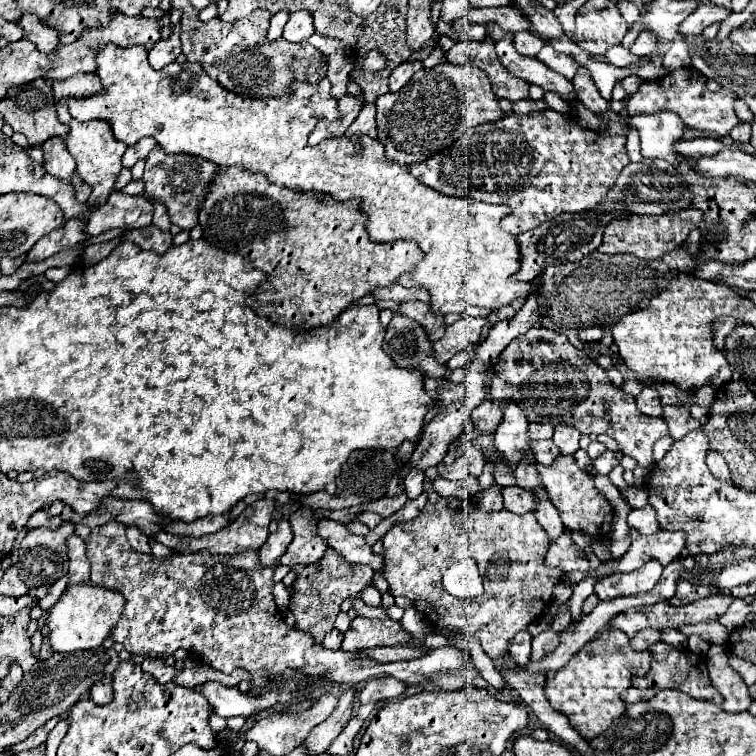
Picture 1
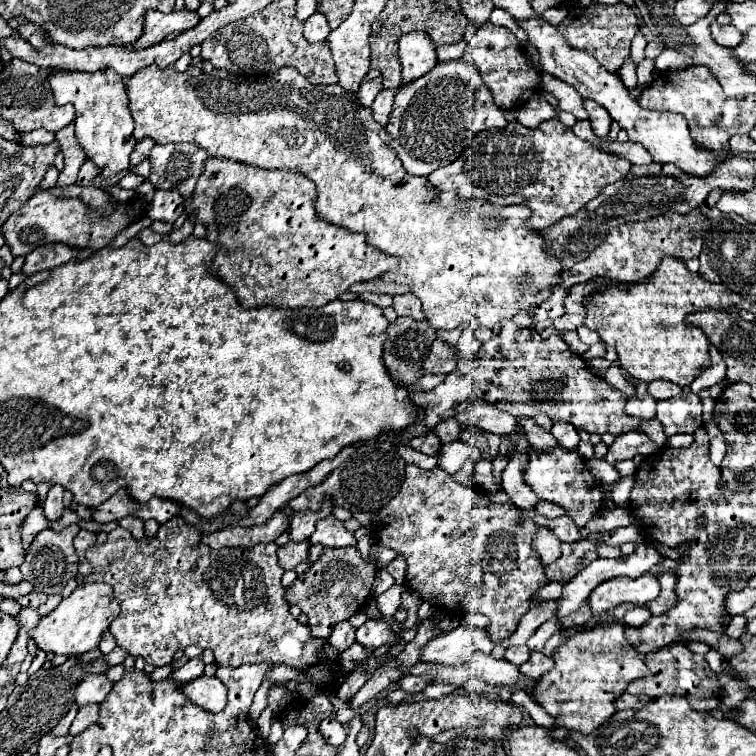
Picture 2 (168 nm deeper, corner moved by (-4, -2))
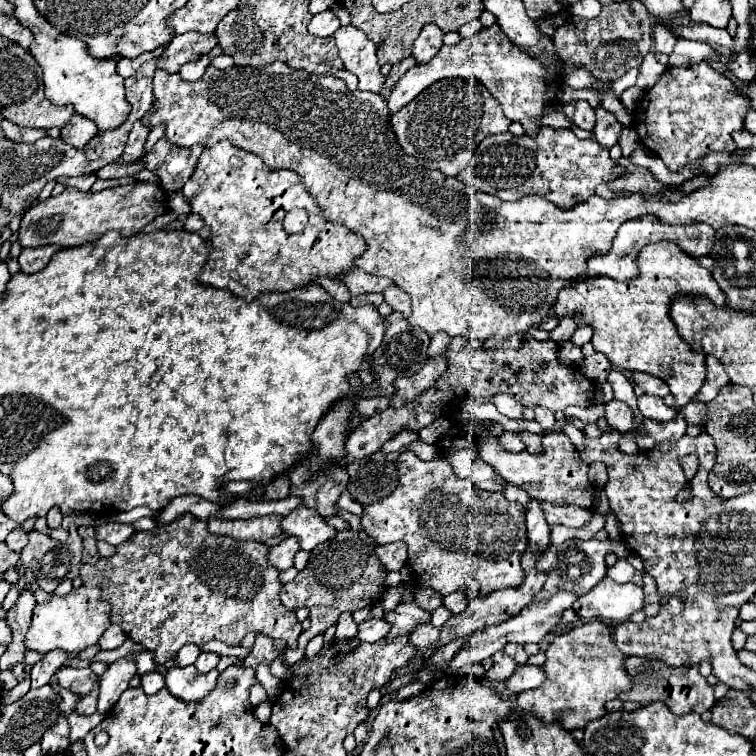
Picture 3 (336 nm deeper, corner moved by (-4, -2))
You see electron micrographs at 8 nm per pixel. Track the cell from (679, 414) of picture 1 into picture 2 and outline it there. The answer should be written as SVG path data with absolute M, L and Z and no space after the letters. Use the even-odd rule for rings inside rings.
M698 394L678 396L670 400L660 400L656 418L660 420L666 436L674 436L680 432L694 434L702 424L702 402Z

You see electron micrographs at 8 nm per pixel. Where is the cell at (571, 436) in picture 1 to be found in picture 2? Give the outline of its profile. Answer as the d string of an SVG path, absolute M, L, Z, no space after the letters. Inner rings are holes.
M564 420L554 422L554 426L552 426L552 430L550 430L550 432L552 432L552 434L554 434L554 438L558 440L558 444L560 444L560 446L564 446L566 450L574 450L574 448L578 446L578 442L580 442L578 430L576 430L572 424L564 422Z

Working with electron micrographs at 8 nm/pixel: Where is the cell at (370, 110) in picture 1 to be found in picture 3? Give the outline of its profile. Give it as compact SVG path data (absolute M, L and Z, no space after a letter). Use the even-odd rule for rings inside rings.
M490 26L482 28L482 32L474 34L472 38L462 38L456 46L442 46L438 54L428 64L418 64L410 68L400 82L396 84L392 96L388 98L390 112L396 112L410 104L414 96L418 96L424 88L430 84L446 78L466 78L466 80L478 80L482 82L488 92L498 100L504 114L510 120L516 120L524 126L528 136L536 136L542 128L542 112L546 106L552 106L558 102L556 92L560 84L554 80L554 76L542 66L536 58L528 56L522 48L516 48L500 28Z

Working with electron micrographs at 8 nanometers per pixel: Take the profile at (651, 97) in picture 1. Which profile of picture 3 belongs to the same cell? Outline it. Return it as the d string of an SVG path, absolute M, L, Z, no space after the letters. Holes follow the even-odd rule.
M700 62L694 66L668 66L660 80L644 92L642 102L638 104L632 126L640 136L644 148L648 148L654 156L662 158L668 170L680 170L682 166L704 158L710 152L734 152L736 144L732 140L732 132L744 128L744 116L750 108L750 100L732 90L732 82L720 72L712 70L708 62Z

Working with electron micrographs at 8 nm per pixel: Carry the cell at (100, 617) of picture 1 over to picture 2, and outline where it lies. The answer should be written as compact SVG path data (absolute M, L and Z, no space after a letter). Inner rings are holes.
M80 582L76 590L64 598L48 616L42 616L40 624L32 632L32 638L44 652L54 654L84 654L98 648L102 634L108 630L110 622L120 614L120 606L114 598L112 586L104 582Z

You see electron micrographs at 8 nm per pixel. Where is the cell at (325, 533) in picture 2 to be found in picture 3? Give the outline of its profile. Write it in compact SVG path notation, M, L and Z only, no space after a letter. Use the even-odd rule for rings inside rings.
M298 506L288 516L282 518L280 528L288 536L296 536L300 540L302 550L312 550L316 544L332 538L336 530L324 522L324 518L318 512L312 512L310 508Z

